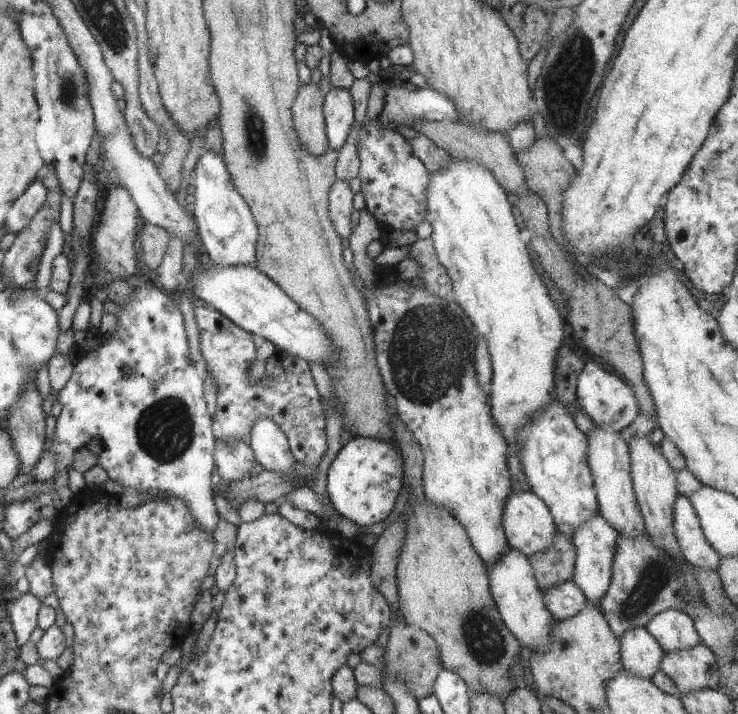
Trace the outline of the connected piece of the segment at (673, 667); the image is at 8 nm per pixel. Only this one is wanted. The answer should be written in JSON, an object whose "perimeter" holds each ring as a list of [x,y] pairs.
{"perimeter":[[[706,645],[665,654],[660,670],[676,683],[681,695],[718,688],[716,655]]]}

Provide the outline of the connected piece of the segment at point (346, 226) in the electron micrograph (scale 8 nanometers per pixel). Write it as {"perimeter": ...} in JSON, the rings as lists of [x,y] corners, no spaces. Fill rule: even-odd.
{"perimeter":[[[336,180],[328,194],[329,215],[340,240],[348,240],[354,229],[350,222],[354,210],[354,194],[346,180]]]}

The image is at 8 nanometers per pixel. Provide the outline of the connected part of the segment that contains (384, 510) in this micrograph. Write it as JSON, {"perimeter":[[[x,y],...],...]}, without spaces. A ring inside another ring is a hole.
{"perimeter":[[[352,436],[337,452],[327,472],[327,496],[335,512],[360,527],[384,522],[402,489],[404,462],[399,446],[368,436]]]}

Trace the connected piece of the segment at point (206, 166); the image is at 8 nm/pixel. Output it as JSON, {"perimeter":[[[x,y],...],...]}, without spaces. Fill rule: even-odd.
{"perimeter":[[[207,150],[197,160],[190,183],[194,185],[194,203],[190,210],[196,220],[203,251],[216,266],[256,266],[259,230],[246,201],[230,180],[224,157]]]}

